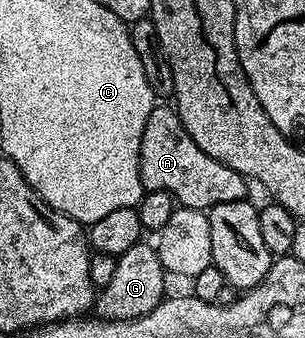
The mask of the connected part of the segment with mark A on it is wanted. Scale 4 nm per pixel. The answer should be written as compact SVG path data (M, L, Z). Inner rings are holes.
M157 104L150 112L150 120L144 129L142 148L140 149L140 179L145 191L164 190L172 195L181 207L205 212L218 204L242 202L249 197L249 183L244 177L238 172L234 172L234 168L226 168L226 164L214 160L214 156L206 156L206 152L202 152L202 148L198 148L198 144L194 144L194 140L190 140L190 132L186 132L182 120L171 105Z

